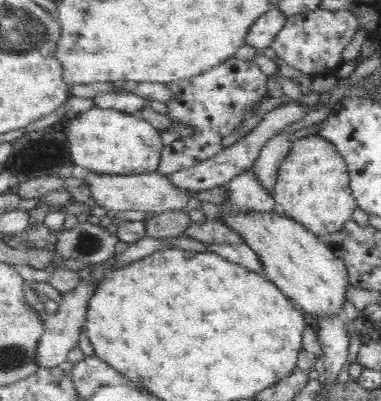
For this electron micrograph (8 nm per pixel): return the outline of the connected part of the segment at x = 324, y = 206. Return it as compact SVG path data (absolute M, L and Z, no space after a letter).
M317 134L308 135L294 141L291 151L279 168L272 191L276 203L274 209L276 212L287 214L318 236L330 235L339 231L344 223L351 219L353 210L358 206L352 193L350 173L345 158L339 154L335 144Z

